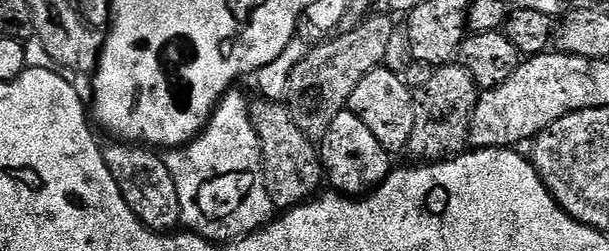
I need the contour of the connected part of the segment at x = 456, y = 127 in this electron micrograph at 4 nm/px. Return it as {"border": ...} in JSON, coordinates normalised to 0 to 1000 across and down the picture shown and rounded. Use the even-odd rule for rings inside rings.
{"border":[[[752,255],[719,267],[708,311],[680,371],[681,474],[667,582],[680,641],[695,653],[726,645],[754,614],[768,570],[772,478],[787,386],[778,303]]]}

